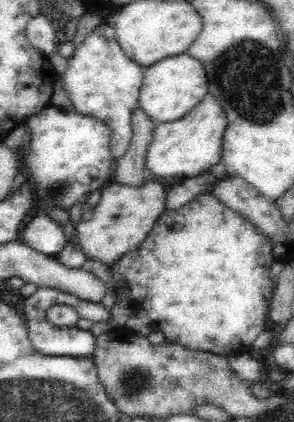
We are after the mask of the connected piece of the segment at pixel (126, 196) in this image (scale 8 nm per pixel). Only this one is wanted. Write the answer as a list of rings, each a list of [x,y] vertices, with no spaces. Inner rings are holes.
[[[154,180],[146,181],[139,187],[129,187],[111,182],[100,189],[101,198],[91,207],[91,219],[76,223],[79,246],[87,260],[101,261],[111,267],[119,257],[137,249],[148,237],[148,233],[165,211],[166,192],[162,184]]]

